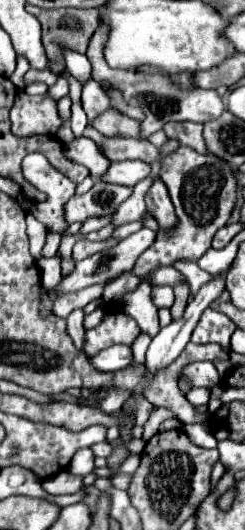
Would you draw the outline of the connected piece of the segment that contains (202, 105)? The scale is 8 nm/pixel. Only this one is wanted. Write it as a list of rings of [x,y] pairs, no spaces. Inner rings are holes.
[[[99,25],[97,33],[91,37],[89,49],[87,49],[87,57],[93,63],[93,79],[95,81],[109,81],[111,85],[119,85],[119,89],[123,91],[123,97],[129,105],[137,105],[145,111],[145,121],[141,123],[141,137],[147,141],[155,131],[159,131],[167,121],[193,121],[193,123],[209,123],[219,119],[225,111],[227,105],[223,101],[223,97],[217,91],[207,91],[207,89],[193,89],[191,93],[181,93],[181,89],[177,89],[175,85],[171,85],[171,81],[167,77],[151,77],[151,75],[143,75],[143,73],[133,73],[133,71],[117,71],[111,69],[107,65],[107,61],[103,59],[103,45],[107,41],[107,27]]]

